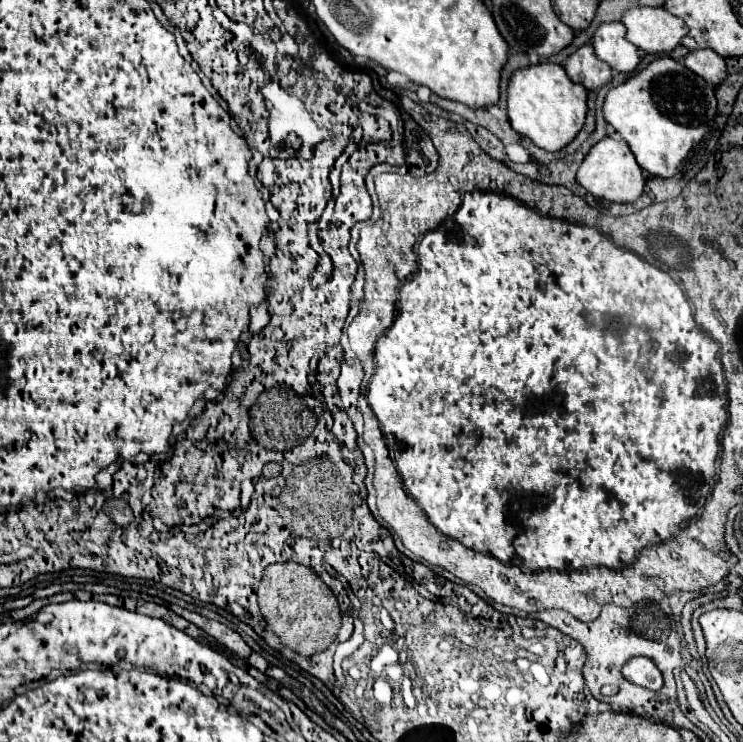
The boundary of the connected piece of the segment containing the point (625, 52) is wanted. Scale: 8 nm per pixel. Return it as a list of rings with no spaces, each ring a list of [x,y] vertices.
[[[600,23],[594,37],[592,47],[600,61],[608,63],[614,71],[630,73],[640,63],[638,47],[634,47],[630,41],[626,41],[626,29],[622,23]]]

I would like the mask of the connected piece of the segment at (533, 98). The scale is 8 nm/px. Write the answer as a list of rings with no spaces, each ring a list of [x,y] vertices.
[[[544,61],[516,69],[506,87],[506,113],[508,121],[520,135],[532,139],[534,145],[546,151],[558,151],[568,145],[584,127],[586,117],[586,89],[566,77],[564,69],[556,63]]]

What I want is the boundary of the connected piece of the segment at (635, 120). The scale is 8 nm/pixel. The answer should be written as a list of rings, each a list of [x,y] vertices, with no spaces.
[[[658,57],[648,67],[644,67],[642,71],[636,71],[630,79],[626,79],[624,83],[608,91],[602,105],[602,115],[606,123],[610,123],[616,129],[616,133],[622,135],[622,139],[628,143],[630,151],[634,153],[638,165],[648,175],[674,177],[714,123],[714,117],[716,117],[714,85],[710,87],[700,75],[680,65],[678,61],[670,57]]]

